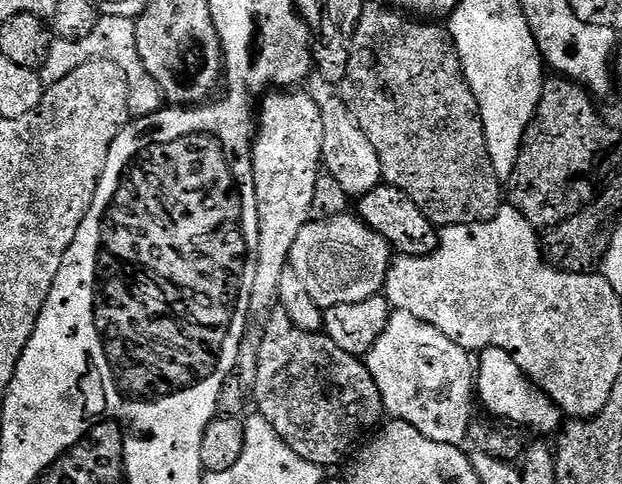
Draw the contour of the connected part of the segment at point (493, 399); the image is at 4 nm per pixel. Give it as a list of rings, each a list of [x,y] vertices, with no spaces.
[[[486,348],[479,351],[478,361],[474,366],[474,390],[478,395],[478,402],[485,406],[487,413],[494,418],[503,418],[521,428],[529,426],[537,430],[537,435],[555,435],[562,426],[562,411],[554,405],[542,391],[530,381],[514,364],[514,356],[502,348]]]

